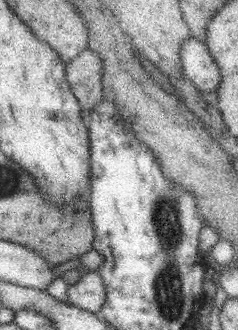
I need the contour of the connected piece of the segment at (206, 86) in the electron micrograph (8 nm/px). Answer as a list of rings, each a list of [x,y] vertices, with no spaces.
[[[189,37],[183,42],[179,54],[185,77],[202,92],[216,91],[220,81],[220,68],[210,55],[206,43]]]

